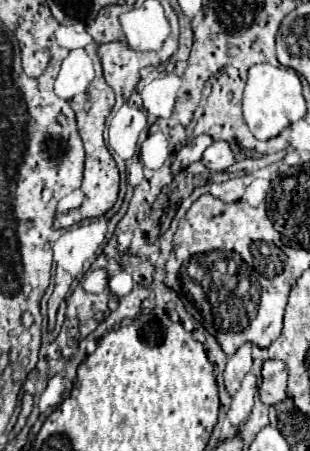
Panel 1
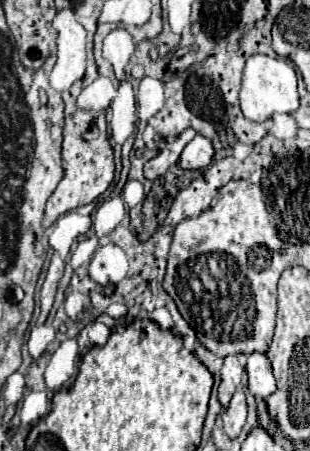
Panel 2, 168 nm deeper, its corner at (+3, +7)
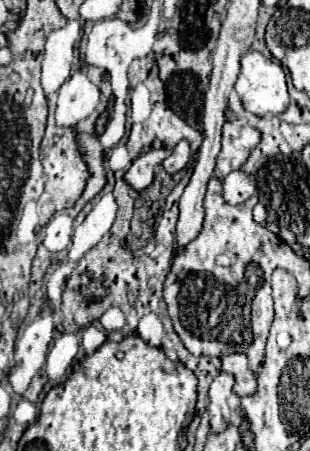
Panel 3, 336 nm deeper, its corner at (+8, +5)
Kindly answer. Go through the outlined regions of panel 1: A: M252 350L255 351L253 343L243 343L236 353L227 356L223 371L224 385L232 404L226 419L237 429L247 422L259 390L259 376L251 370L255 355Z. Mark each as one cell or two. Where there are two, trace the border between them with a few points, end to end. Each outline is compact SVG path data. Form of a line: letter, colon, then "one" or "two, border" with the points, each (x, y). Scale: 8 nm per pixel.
A: two, border (250, 369), (241, 383), (232, 396)

